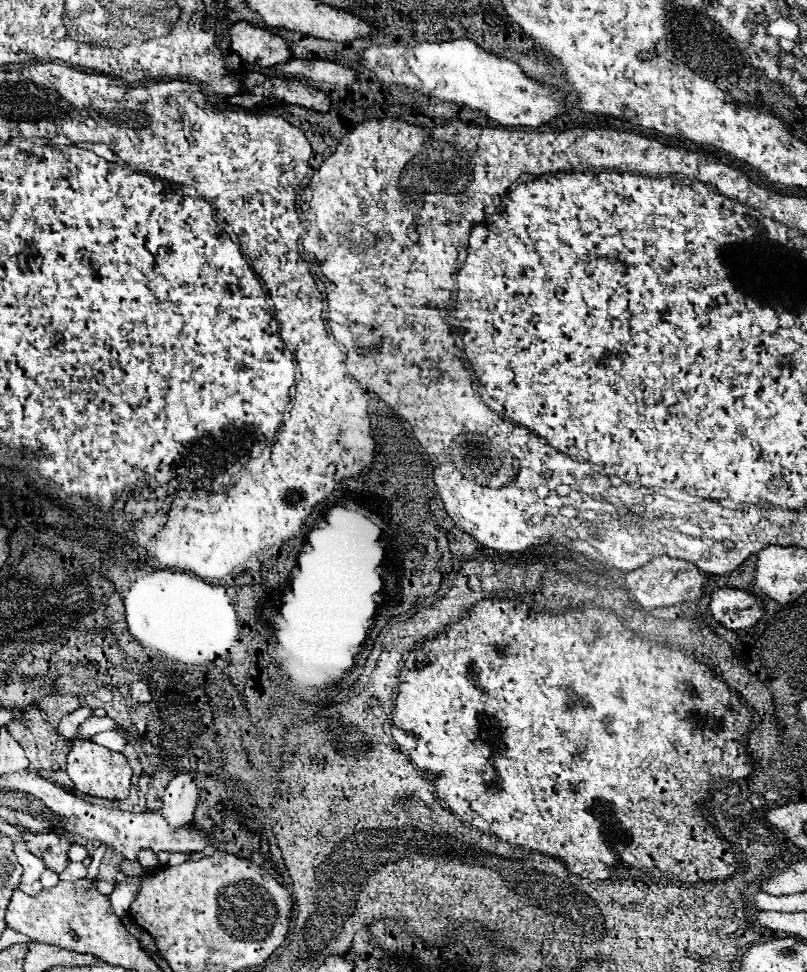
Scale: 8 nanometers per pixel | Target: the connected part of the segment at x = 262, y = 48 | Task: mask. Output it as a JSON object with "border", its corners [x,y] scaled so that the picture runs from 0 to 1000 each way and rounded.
{"border":[[[291,23],[284,29],[286,51],[306,66],[323,70],[356,64],[361,60],[358,47],[348,37],[336,35],[333,31],[318,29],[309,23]]]}

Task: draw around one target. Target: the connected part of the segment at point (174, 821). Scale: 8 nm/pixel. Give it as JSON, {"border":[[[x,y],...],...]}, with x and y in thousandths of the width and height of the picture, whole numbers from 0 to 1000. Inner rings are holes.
{"border":[[[222,794],[207,809],[202,817],[202,831],[197,833],[212,852],[224,852],[237,848],[244,829],[244,809],[234,794]]]}

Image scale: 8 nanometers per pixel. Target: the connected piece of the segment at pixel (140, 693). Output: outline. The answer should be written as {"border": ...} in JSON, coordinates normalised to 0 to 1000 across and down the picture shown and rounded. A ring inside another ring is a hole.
{"border":[[[167,702],[160,706],[160,720],[165,724],[182,724],[187,722],[187,712],[180,702]]]}

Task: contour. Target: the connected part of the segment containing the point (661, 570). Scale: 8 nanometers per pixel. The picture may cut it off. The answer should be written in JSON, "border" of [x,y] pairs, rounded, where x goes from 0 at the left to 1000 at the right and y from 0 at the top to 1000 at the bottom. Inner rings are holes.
{"border":[[[814,572],[797,584],[777,588],[774,591],[774,605],[784,613],[787,619],[792,619],[797,626],[807,628],[814,623],[834,623],[841,619],[866,615],[874,597],[876,597],[876,593],[869,591],[861,584],[861,580],[851,580],[849,576],[836,576],[829,572]]]}

